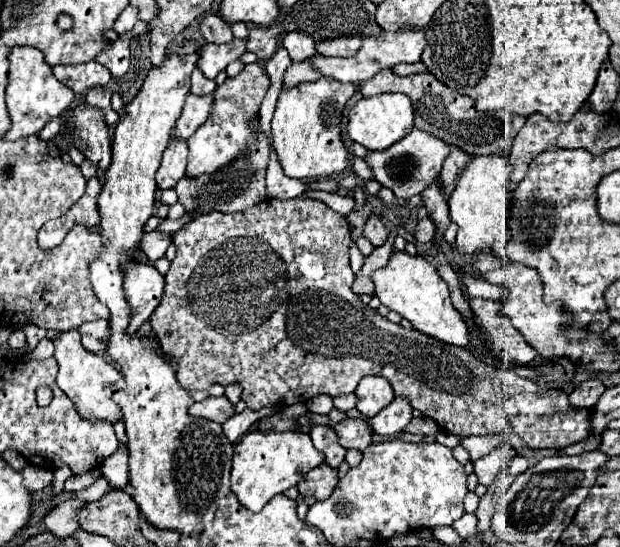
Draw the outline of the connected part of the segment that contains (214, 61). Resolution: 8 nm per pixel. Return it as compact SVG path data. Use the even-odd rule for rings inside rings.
M232 39L226 45L214 45L206 43L200 49L198 57L198 69L208 77L214 79L220 71L228 67L228 63L236 61L246 51L246 39Z

